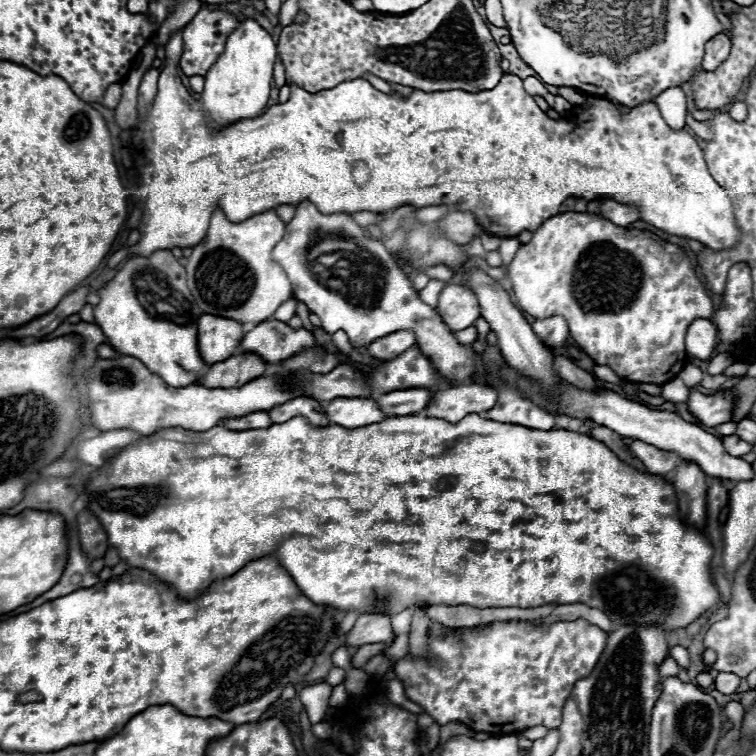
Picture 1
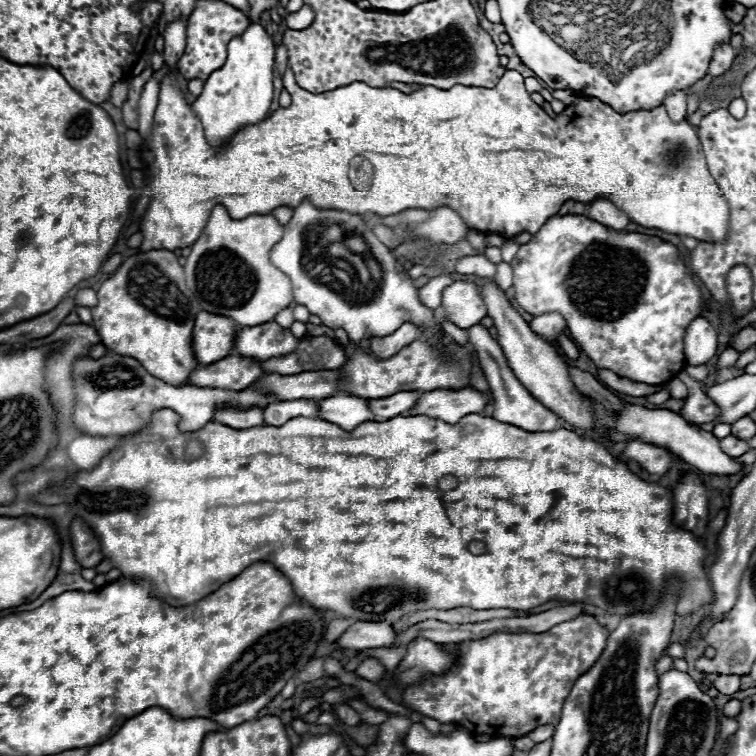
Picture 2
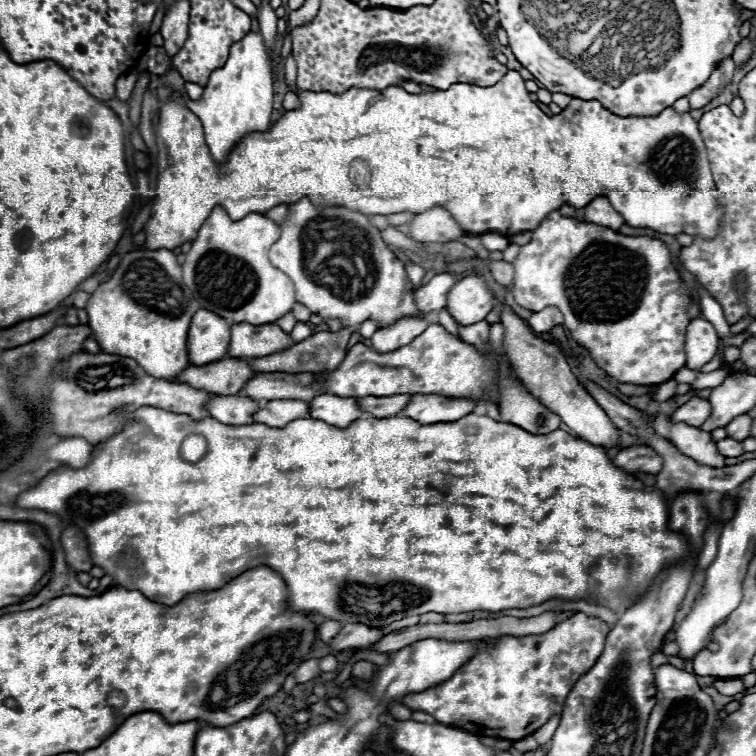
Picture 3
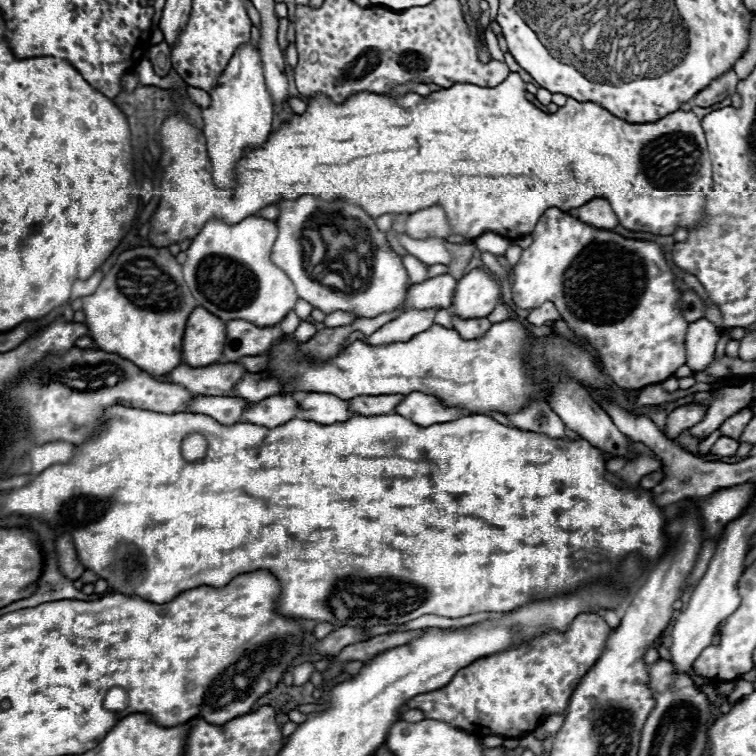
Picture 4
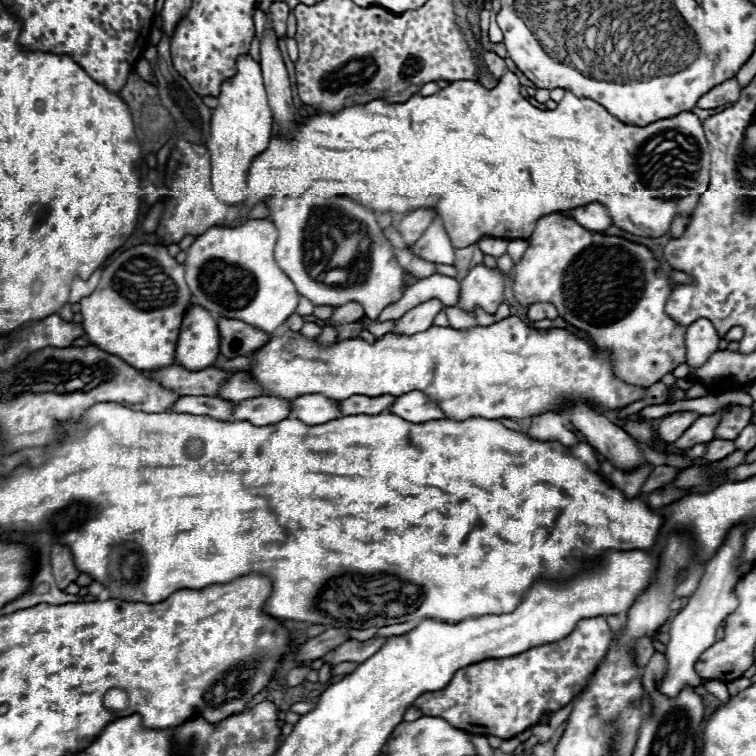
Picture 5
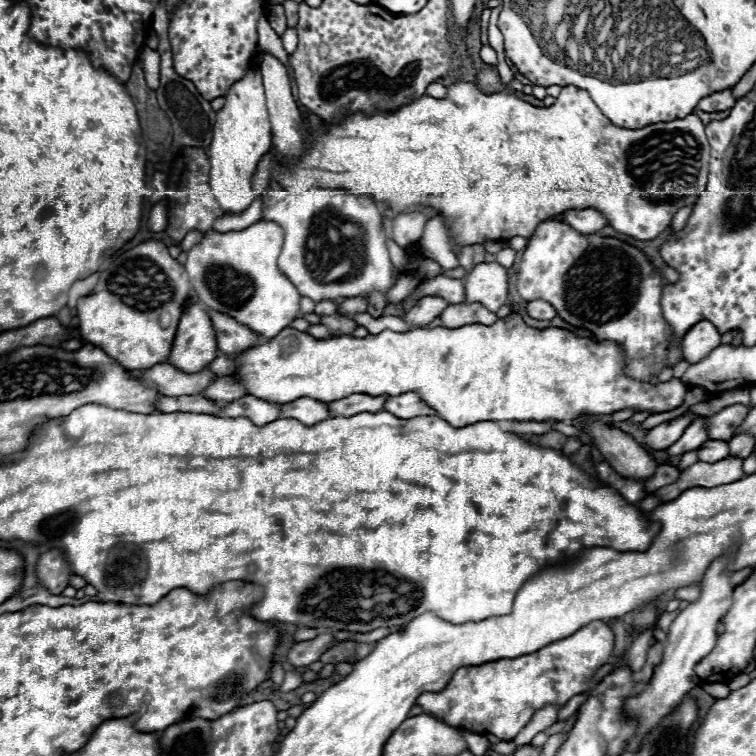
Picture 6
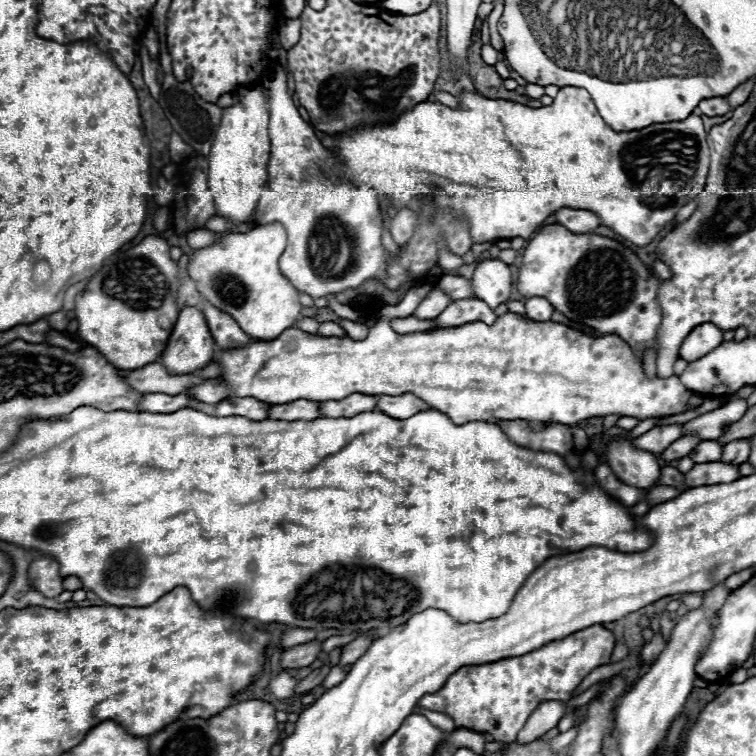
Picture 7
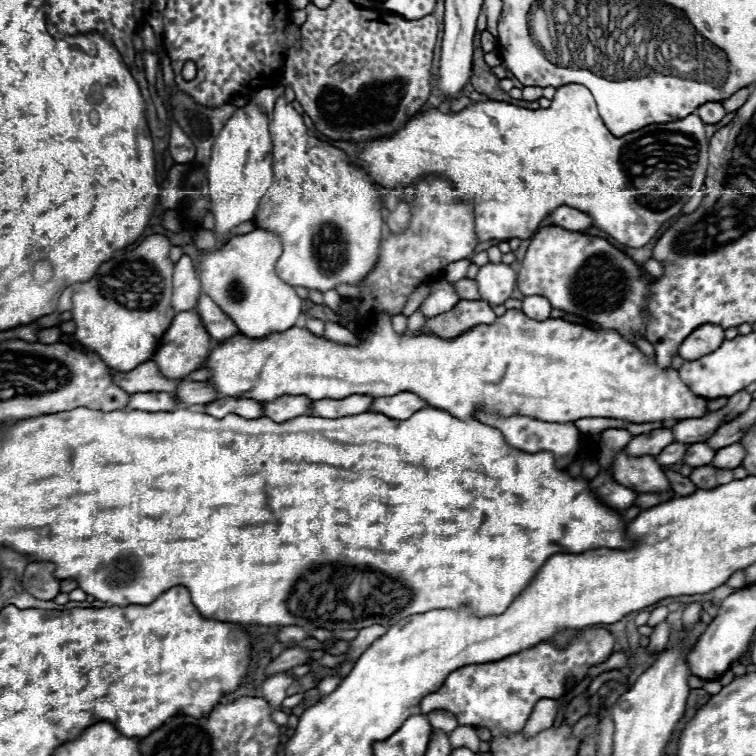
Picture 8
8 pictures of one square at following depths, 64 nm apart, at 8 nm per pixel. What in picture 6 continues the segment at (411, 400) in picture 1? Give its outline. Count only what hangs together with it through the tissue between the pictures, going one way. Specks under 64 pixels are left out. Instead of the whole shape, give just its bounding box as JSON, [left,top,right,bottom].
[326,396,386,416]

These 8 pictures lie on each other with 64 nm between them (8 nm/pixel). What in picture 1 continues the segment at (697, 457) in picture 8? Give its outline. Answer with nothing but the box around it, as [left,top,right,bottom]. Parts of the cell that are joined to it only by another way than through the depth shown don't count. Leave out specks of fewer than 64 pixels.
[722,434,752,456]

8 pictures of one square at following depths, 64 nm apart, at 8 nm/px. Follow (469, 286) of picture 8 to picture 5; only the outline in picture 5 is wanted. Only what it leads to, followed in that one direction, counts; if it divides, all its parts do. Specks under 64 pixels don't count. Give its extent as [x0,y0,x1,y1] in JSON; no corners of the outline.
[378,274,460,322]

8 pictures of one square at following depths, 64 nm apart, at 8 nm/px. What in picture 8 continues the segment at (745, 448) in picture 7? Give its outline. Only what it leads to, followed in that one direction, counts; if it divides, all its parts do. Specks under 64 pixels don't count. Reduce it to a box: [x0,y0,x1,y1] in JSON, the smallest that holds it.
[710,444,744,470]

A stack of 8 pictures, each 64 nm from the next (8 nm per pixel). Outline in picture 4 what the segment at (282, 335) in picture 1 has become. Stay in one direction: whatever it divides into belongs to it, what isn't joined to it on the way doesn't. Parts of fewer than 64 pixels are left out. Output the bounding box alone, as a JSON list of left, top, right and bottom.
[224,320,282,362]

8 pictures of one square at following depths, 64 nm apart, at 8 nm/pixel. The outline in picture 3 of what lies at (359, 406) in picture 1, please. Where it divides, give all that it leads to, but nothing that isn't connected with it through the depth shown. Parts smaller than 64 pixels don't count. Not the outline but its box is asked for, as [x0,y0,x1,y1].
[308,394,364,428]

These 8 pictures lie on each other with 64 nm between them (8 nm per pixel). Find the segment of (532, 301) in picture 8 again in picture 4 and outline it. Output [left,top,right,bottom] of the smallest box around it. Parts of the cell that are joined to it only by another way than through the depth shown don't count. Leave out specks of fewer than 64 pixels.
[528,302,560,326]

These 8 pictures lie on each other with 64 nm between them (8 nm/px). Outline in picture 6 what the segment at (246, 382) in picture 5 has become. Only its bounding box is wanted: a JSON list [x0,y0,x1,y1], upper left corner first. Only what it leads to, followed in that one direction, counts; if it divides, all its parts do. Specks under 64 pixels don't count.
[202,376,246,404]

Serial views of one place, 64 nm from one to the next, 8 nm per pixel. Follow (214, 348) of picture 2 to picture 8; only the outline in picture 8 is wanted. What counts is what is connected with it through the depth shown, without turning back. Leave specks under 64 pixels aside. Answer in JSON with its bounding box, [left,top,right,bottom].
[152,310,212,380]

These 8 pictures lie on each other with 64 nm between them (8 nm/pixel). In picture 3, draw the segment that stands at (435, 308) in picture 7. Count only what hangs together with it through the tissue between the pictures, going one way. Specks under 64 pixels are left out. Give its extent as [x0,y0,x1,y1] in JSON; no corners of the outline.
[370,314,430,352]

